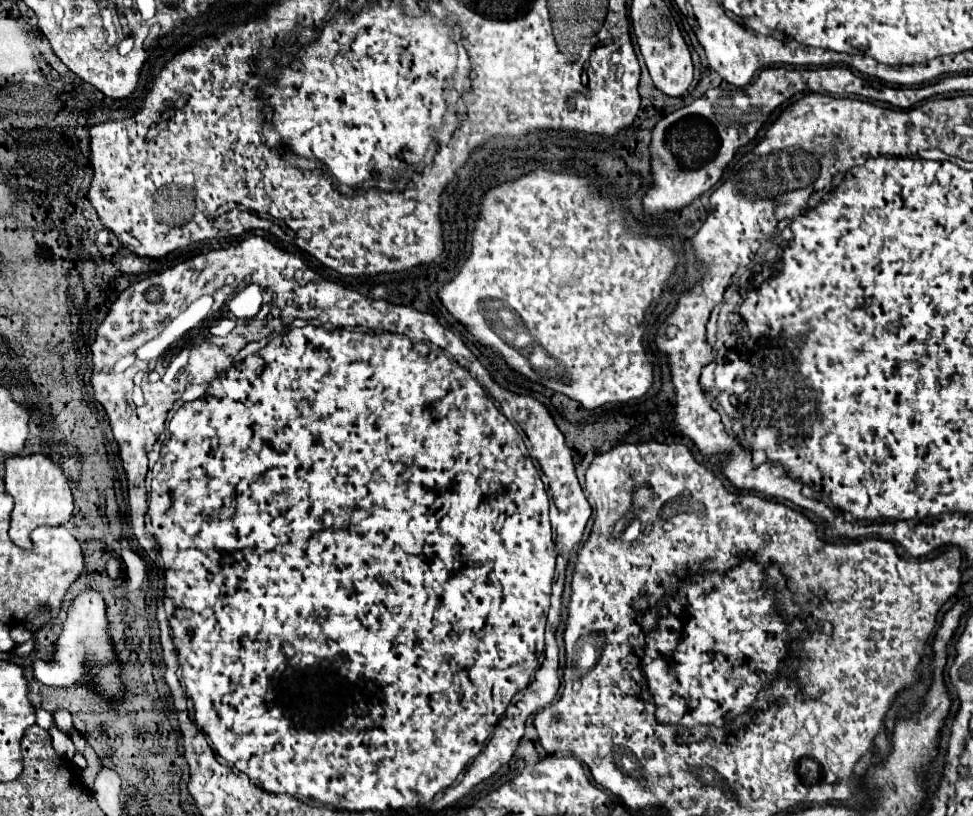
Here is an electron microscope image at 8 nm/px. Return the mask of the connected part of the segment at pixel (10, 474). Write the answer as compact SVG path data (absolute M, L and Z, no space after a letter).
M46 454L8 456L6 458L6 492L14 498L14 510L10 514L10 538L16 546L28 548L30 532L38 526L60 526L70 520L72 514L72 490L70 480L62 468Z

